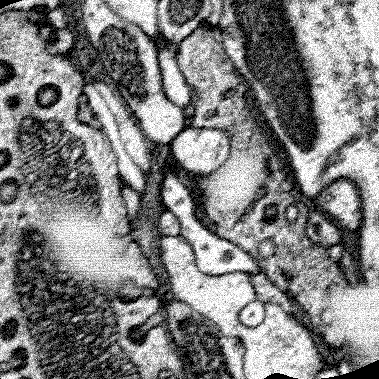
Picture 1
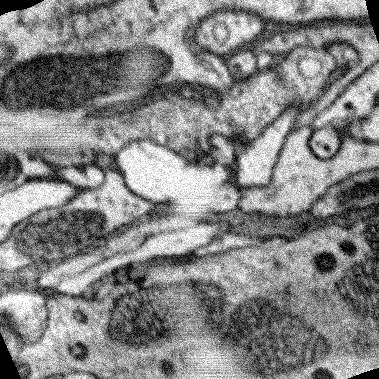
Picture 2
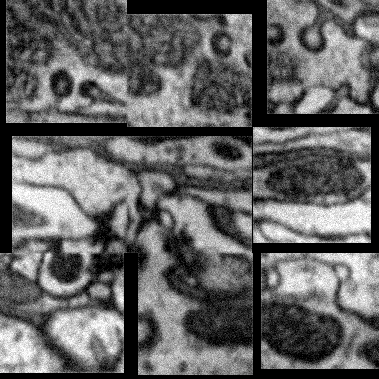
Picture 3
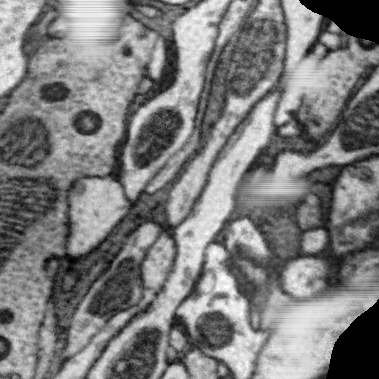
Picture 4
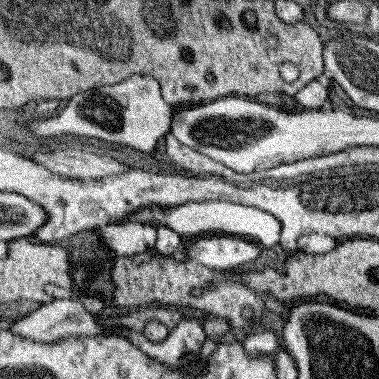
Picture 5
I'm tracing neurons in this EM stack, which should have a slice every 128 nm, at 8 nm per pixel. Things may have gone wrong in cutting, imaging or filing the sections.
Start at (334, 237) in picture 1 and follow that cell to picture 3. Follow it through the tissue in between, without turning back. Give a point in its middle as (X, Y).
(102, 292)

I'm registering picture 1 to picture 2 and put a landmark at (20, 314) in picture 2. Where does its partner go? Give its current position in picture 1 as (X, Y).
(43, 39)

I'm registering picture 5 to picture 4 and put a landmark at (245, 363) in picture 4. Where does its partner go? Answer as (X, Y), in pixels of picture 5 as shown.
(54, 311)

